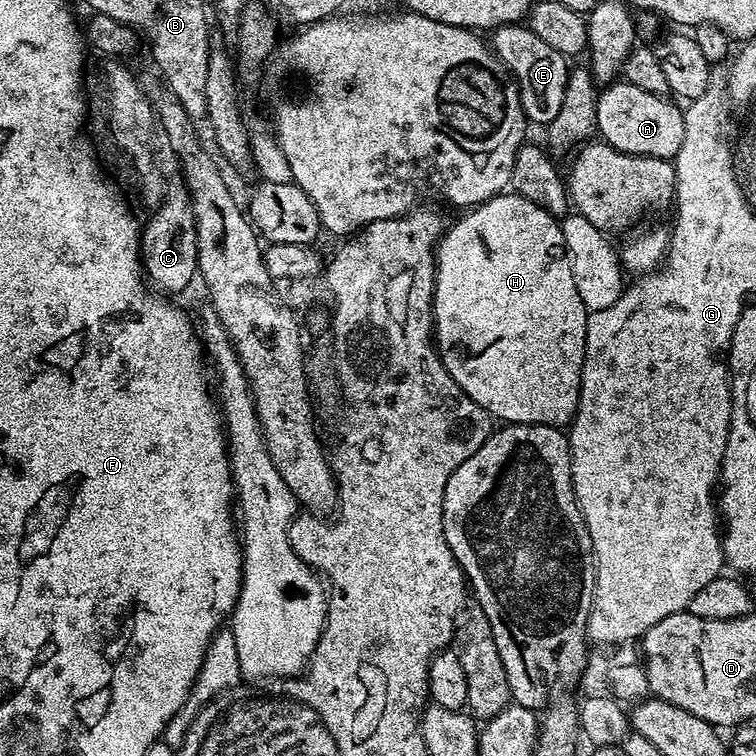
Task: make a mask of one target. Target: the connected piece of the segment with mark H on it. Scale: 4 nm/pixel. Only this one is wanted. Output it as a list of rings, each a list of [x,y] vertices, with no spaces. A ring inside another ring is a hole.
[[[508,190],[486,202],[477,204],[465,211],[461,220],[447,225],[446,231],[436,245],[436,281],[432,295],[432,323],[434,325],[434,347],[440,361],[446,366],[450,378],[478,406],[488,411],[489,416],[504,424],[550,424],[568,426],[576,416],[580,397],[580,375],[584,365],[584,347],[586,346],[586,326],[589,311],[578,296],[571,273],[570,258],[566,242],[563,241],[561,221],[552,216],[542,206],[527,201],[526,198]]]

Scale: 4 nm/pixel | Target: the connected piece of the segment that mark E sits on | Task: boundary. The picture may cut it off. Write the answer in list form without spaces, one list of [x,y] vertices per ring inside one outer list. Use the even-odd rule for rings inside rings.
[[[523,23],[504,24],[491,33],[490,47],[508,69],[520,91],[520,102],[525,117],[533,125],[546,126],[554,122],[558,110],[562,107],[562,97],[566,94],[566,78],[570,71],[569,57],[558,54],[538,34],[534,34]]]

